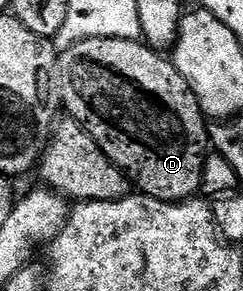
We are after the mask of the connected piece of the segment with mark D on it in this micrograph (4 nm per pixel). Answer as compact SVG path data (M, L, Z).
M90 38L87 41L75 43L73 51L79 59L71 66L71 75L67 78L67 87L63 90L63 102L67 105L67 114L87 131L89 136L100 146L101 152L108 157L108 160L117 169L123 170L123 173L133 180L134 185L142 193L149 198L156 198L162 202L186 202L187 199L196 197L203 189L203 169L209 153L209 122L203 111L199 109L199 101L193 88L189 88L185 76L181 76L181 72L177 72L174 61L170 57L162 58L155 50L158 49L133 39Z

